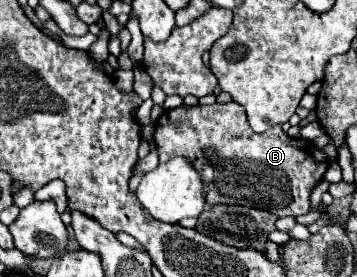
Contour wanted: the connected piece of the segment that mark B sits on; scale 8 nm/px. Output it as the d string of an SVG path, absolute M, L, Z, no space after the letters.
M228 102L228 104L212 104L212 106L178 106L174 110L164 110L164 114L158 118L156 122L156 130L154 130L154 142L160 154L160 162L168 162L174 156L186 156L188 160L192 160L192 164L196 166L196 170L202 176L204 182L204 194L206 194L206 204L214 206L214 204L240 204L240 206L250 206L250 208L260 208L266 212L272 212L274 216L300 216L306 214L310 210L310 194L314 190L314 186L324 178L324 172L328 170L328 160L324 160L324 152L312 142L312 140L304 140L304 138L290 138L288 134L284 134L284 130L280 126L272 126L262 134L252 132L252 128L246 122L246 112L240 104L236 102Z

